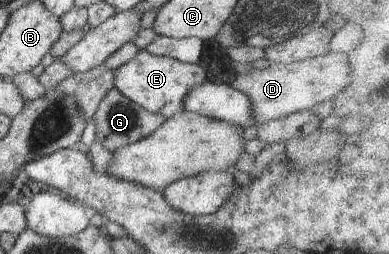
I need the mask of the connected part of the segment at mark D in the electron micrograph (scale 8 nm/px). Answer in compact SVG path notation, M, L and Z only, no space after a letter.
M330 50L326 54L287 65L284 63L271 63L268 68L262 70L252 68L251 71L244 74L237 73L236 78L230 82L230 85L251 99L253 104L253 122L258 125L261 122L276 120L305 108L312 109L316 104L320 104L320 102L332 101L345 86L348 86L351 76L352 70L348 54L335 53Z

